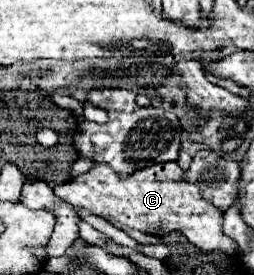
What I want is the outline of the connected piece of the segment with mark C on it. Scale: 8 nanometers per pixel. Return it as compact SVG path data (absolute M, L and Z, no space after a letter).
M153 163L125 177L109 169L109 165L93 165L87 173L55 185L55 195L77 209L87 209L103 217L115 227L127 227L157 237L179 231L203 251L223 251L229 255L237 251L237 243L223 233L223 211L205 201L197 185L185 181L185 171L177 163Z

